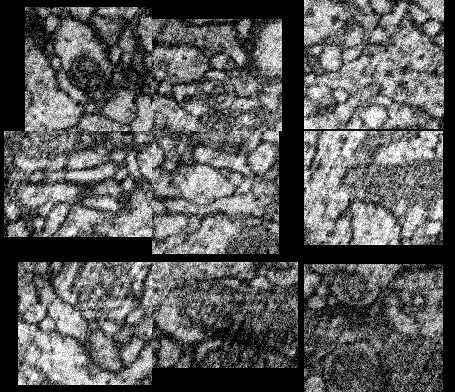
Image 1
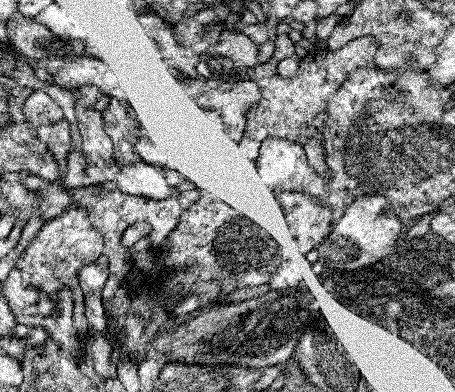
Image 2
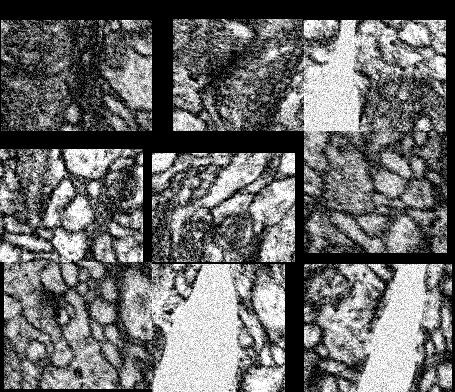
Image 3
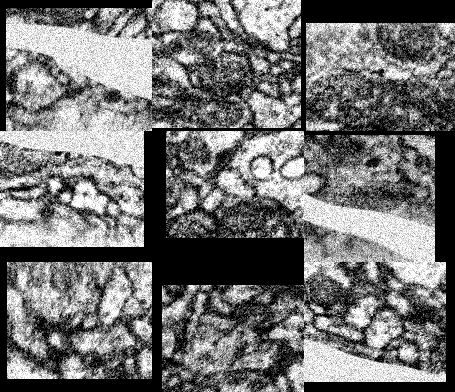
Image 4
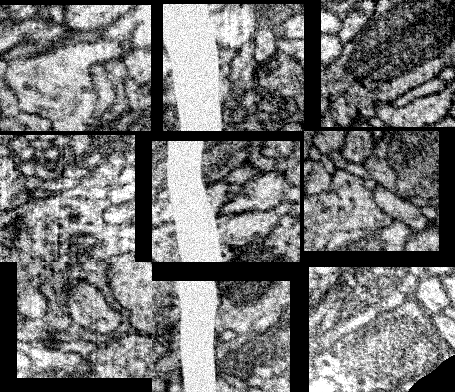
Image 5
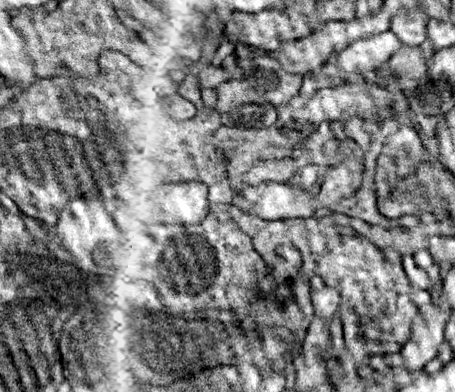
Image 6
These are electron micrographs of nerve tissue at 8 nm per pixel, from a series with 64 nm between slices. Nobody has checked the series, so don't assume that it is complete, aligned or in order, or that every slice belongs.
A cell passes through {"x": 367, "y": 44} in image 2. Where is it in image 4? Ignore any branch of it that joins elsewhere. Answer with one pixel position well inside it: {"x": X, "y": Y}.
{"x": 268, "y": 113}

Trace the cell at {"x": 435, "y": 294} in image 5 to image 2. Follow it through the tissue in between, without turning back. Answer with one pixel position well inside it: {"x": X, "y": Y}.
{"x": 127, "y": 373}

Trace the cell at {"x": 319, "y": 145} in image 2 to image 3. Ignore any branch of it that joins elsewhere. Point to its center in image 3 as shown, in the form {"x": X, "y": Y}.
{"x": 414, "y": 34}

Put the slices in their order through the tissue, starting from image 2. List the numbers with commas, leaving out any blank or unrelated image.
2, 6, 3, 1, 4, 5

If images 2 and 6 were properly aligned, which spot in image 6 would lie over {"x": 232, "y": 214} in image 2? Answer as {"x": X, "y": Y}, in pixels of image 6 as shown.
{"x": 200, "y": 232}

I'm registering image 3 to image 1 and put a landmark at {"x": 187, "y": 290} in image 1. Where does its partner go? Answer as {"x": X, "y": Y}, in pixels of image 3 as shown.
{"x": 432, "y": 247}

